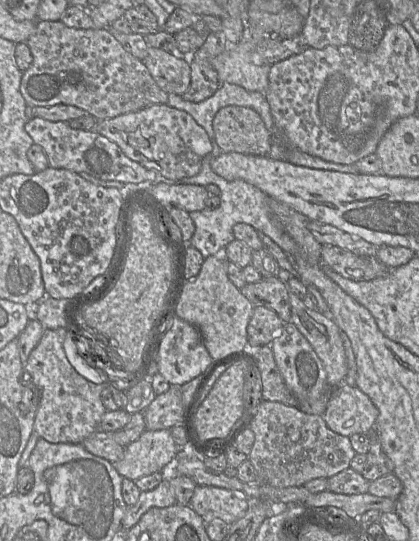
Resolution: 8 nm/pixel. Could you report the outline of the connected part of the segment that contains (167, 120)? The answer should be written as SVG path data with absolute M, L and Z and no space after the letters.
M153 104L139 111L100 120L95 131L116 143L131 160L170 181L198 174L203 158L213 150L208 134L194 118L167 104Z

